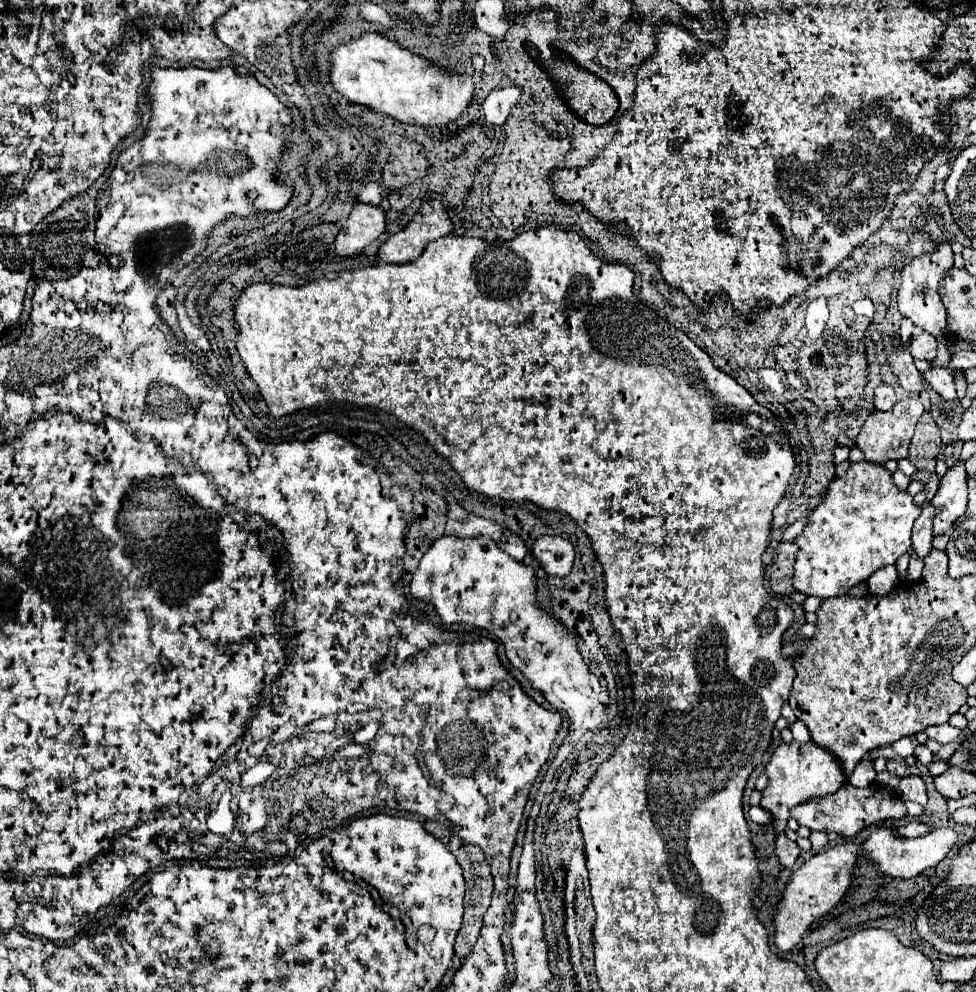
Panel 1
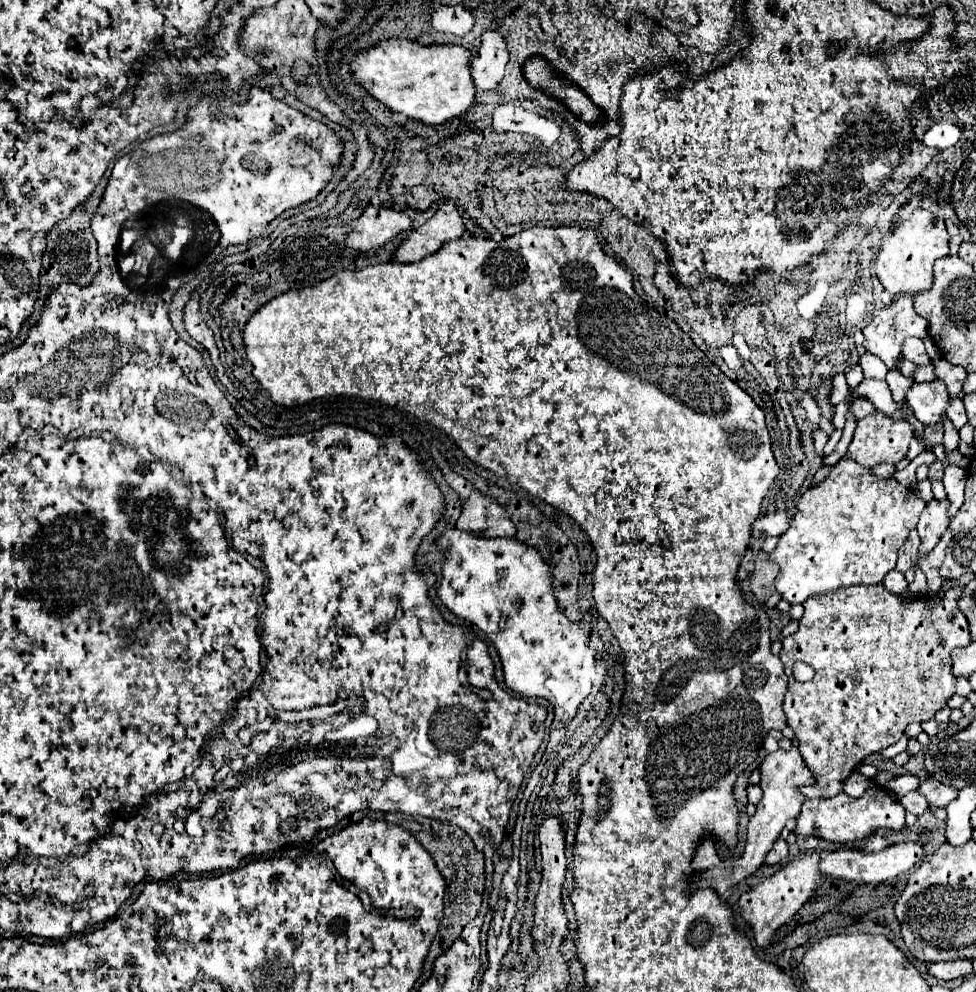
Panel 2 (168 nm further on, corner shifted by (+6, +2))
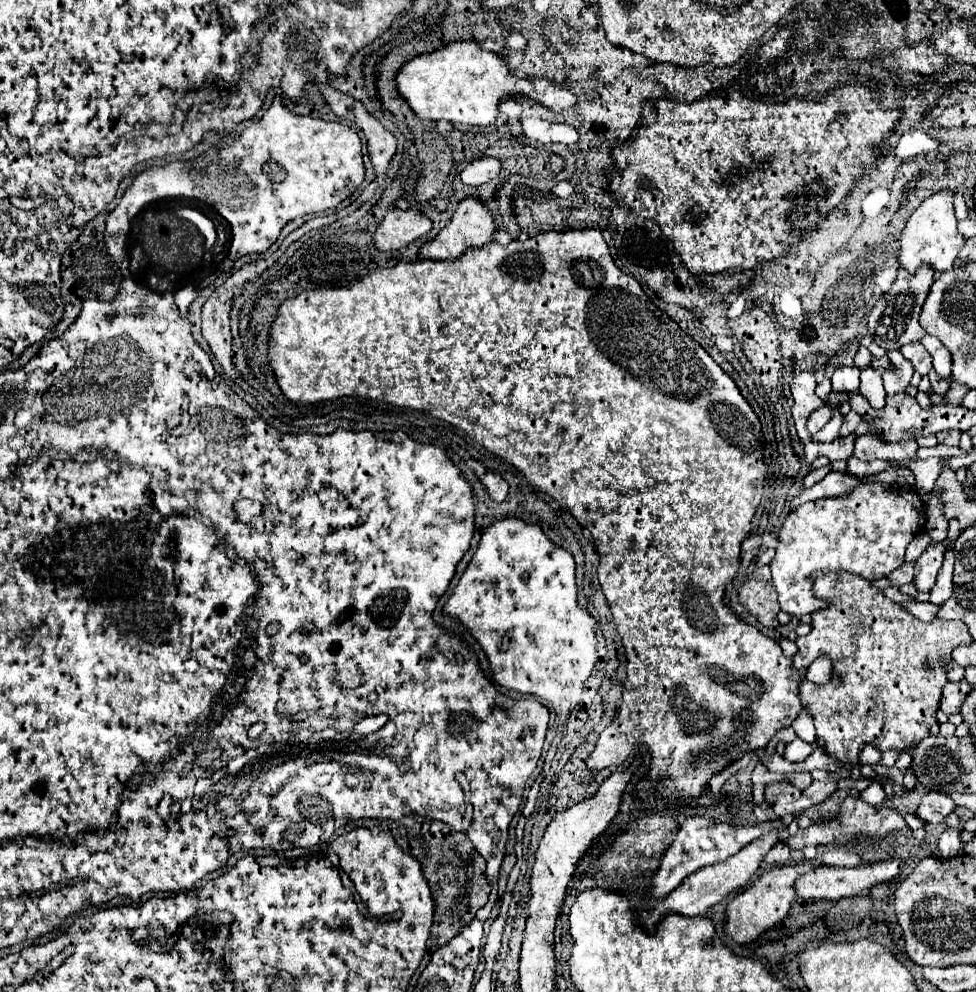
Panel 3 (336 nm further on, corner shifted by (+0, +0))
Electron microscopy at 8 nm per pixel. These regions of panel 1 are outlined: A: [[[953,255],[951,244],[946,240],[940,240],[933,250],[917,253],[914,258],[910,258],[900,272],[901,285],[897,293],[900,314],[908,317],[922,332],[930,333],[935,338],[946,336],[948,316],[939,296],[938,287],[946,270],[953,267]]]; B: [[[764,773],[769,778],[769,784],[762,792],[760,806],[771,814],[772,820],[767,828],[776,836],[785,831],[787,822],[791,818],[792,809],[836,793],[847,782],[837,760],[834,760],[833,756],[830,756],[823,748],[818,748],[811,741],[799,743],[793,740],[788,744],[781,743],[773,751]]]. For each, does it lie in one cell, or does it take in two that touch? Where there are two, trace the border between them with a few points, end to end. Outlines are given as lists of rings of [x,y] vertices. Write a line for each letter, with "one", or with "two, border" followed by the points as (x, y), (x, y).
A: one
B: one

